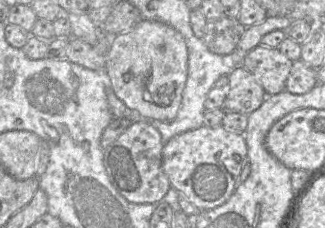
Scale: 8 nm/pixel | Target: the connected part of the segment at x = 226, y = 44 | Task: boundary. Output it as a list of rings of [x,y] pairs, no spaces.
[[[222,16],[207,22],[205,35],[201,39],[208,50],[218,55],[233,53],[246,27],[236,18]]]

